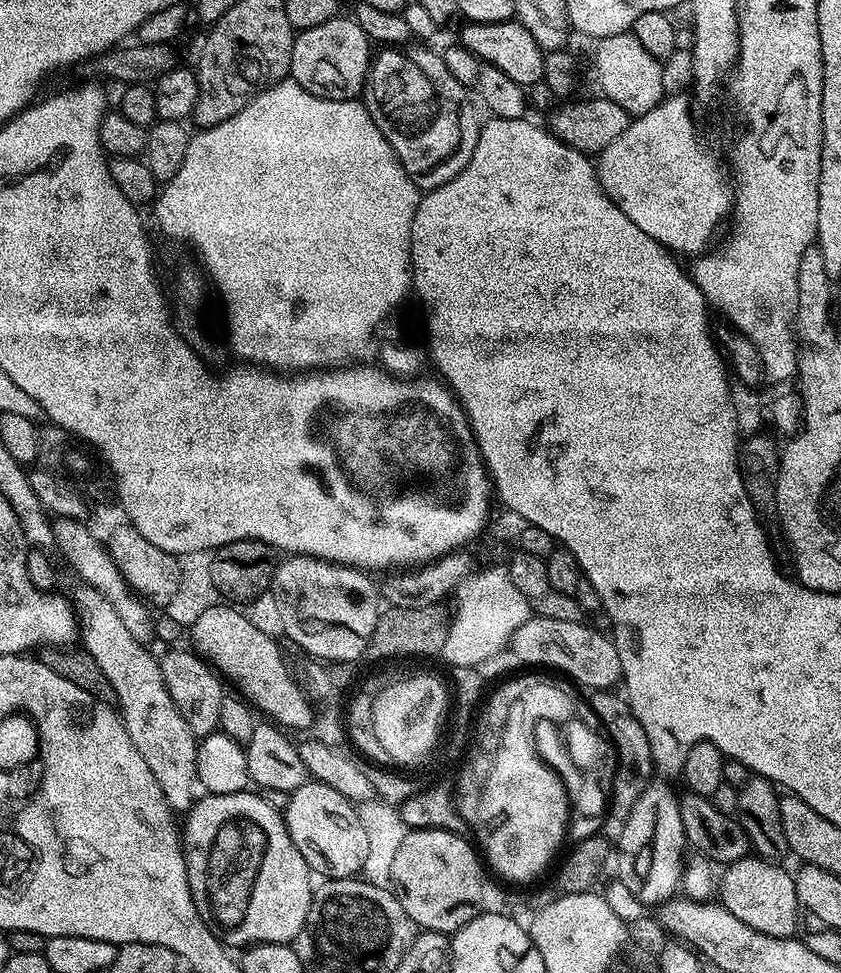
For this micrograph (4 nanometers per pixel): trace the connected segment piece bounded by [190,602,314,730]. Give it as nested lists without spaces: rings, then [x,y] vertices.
[[[215,602],[208,610],[204,610],[190,627],[192,640],[196,643],[195,651],[219,669],[225,677],[228,675],[237,680],[245,692],[243,695],[252,701],[261,713],[264,711],[270,715],[267,717],[277,725],[286,730],[311,729],[314,705],[308,699],[301,681],[299,684],[292,677],[292,672],[284,661],[283,650],[276,645],[274,637],[267,636],[254,621],[247,620],[236,608],[239,607]]]

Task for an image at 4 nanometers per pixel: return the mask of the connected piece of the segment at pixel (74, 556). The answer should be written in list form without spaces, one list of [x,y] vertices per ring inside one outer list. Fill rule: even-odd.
[[[63,519],[58,526],[58,531],[55,533],[55,541],[67,562],[80,575],[79,579],[83,583],[91,585],[92,588],[98,589],[105,598],[114,606],[114,610],[118,613],[118,618],[122,619],[126,628],[130,630],[136,639],[145,639],[145,635],[151,633],[152,620],[149,616],[149,607],[145,601],[138,597],[128,585],[128,581],[123,574],[118,570],[117,564],[113,562],[107,551],[96,539],[95,533],[89,531],[87,525],[81,521]]]

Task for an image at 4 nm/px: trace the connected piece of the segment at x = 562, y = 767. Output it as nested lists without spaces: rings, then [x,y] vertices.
[[[572,716],[559,724],[556,718],[545,718],[536,727],[536,749],[542,759],[558,774],[568,795],[573,813],[584,820],[596,820],[608,811],[612,779],[616,773],[616,750],[603,731],[591,728],[584,720]]]

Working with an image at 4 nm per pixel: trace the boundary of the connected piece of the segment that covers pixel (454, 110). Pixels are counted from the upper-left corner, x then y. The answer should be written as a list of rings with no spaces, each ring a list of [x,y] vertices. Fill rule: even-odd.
[[[384,46],[373,55],[362,103],[374,126],[378,126],[386,142],[390,142],[408,177],[417,188],[431,190],[450,182],[450,178],[457,176],[466,162],[470,162],[482,120],[476,117],[477,105],[469,89],[464,88],[442,62],[433,66],[431,80],[414,57],[400,51],[404,50]]]

